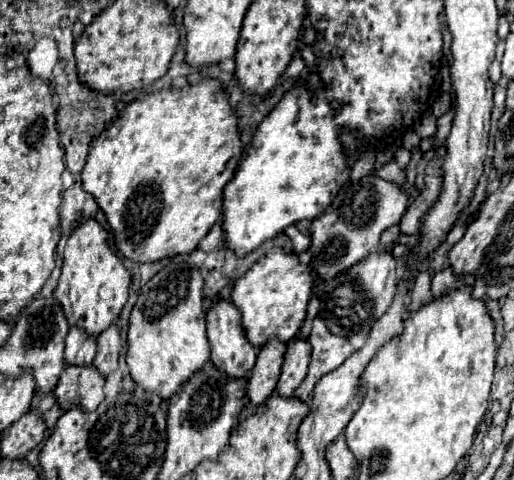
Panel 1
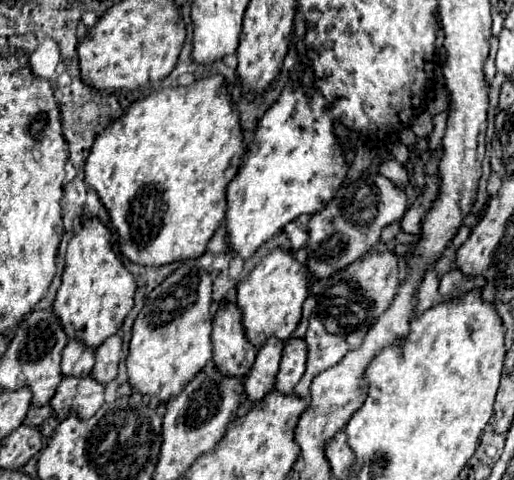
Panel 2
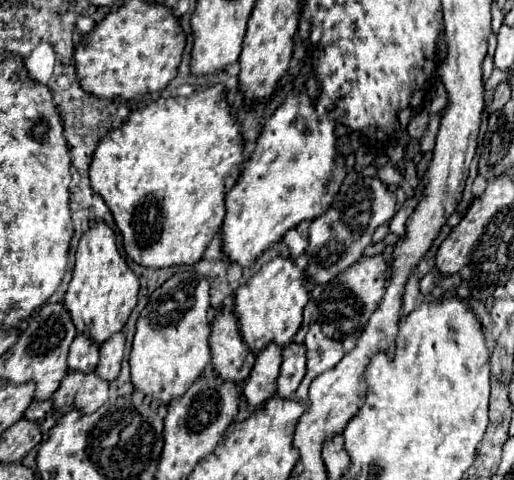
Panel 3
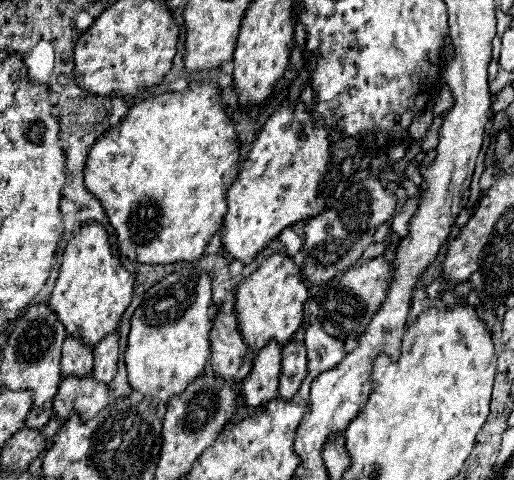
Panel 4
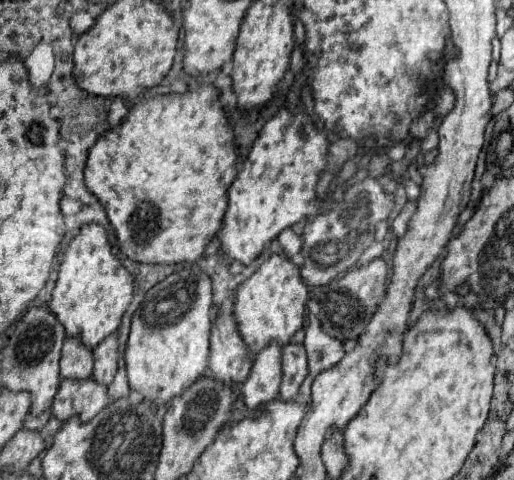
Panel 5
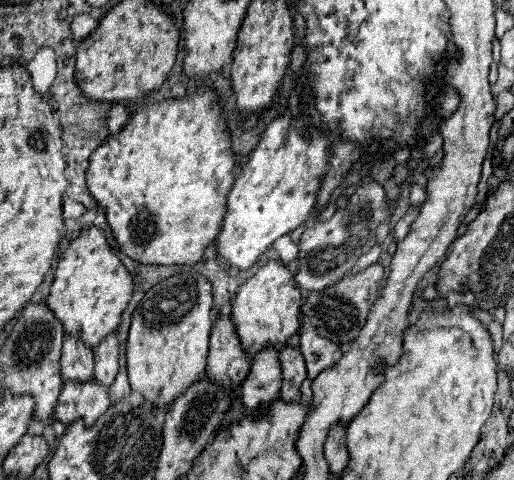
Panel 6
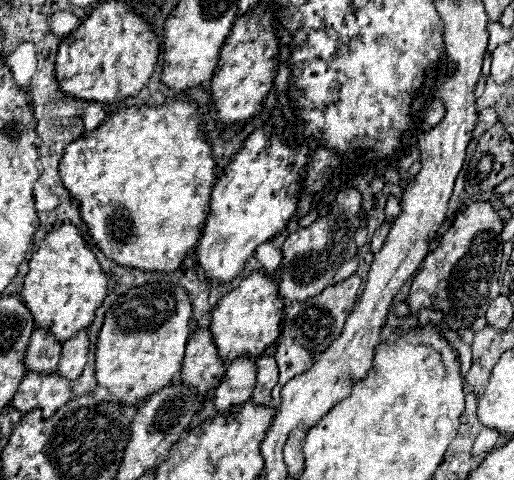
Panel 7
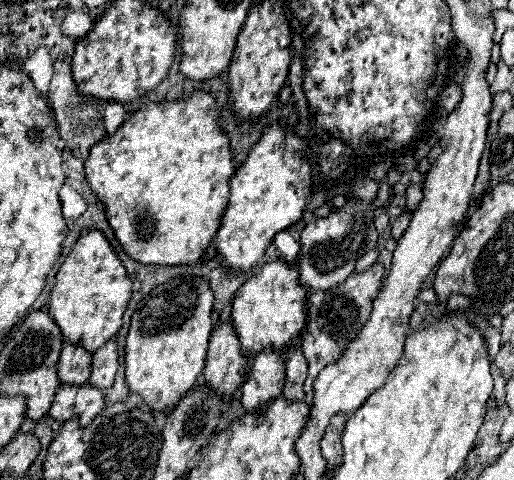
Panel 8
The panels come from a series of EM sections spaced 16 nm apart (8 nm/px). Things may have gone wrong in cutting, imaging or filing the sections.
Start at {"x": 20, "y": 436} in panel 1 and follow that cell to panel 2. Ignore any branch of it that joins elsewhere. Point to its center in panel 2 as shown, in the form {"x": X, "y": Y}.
{"x": 22, "y": 445}

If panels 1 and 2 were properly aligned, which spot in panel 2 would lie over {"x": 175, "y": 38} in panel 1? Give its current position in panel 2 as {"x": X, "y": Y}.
{"x": 183, "y": 33}

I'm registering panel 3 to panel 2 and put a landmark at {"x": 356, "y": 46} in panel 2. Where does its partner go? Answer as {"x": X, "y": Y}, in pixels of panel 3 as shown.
{"x": 361, "y": 42}

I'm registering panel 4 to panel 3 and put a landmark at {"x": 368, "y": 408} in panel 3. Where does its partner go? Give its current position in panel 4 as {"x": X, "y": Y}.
{"x": 370, "y": 407}

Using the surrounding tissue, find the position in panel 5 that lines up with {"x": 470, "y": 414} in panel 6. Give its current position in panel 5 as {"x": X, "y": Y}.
{"x": 465, "y": 420}

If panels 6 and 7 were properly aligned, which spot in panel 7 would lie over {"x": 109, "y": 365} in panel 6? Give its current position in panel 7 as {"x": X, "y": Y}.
{"x": 77, "y": 358}

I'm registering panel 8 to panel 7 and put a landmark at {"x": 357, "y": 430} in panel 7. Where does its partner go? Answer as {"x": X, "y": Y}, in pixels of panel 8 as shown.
{"x": 394, "y": 419}

